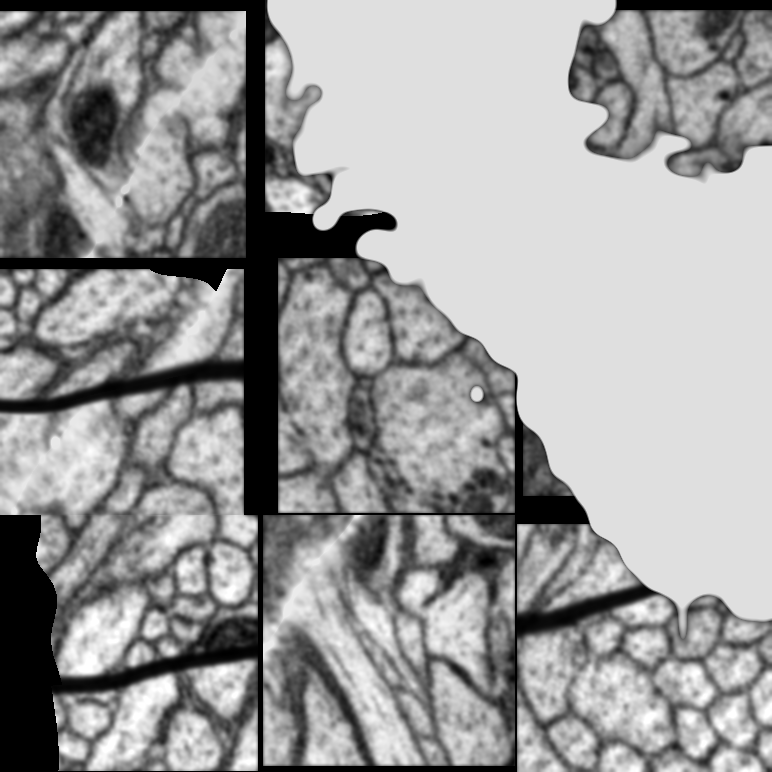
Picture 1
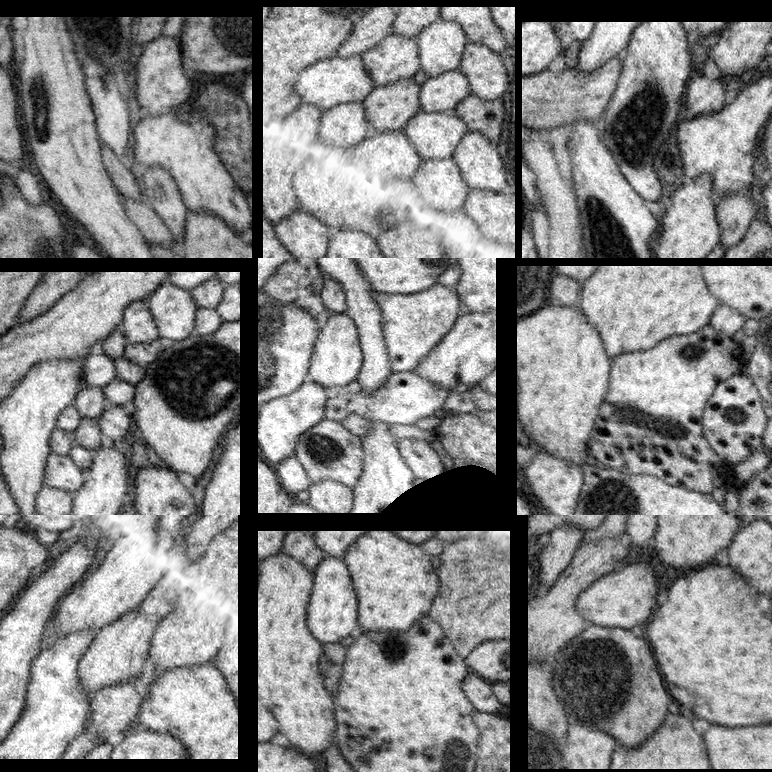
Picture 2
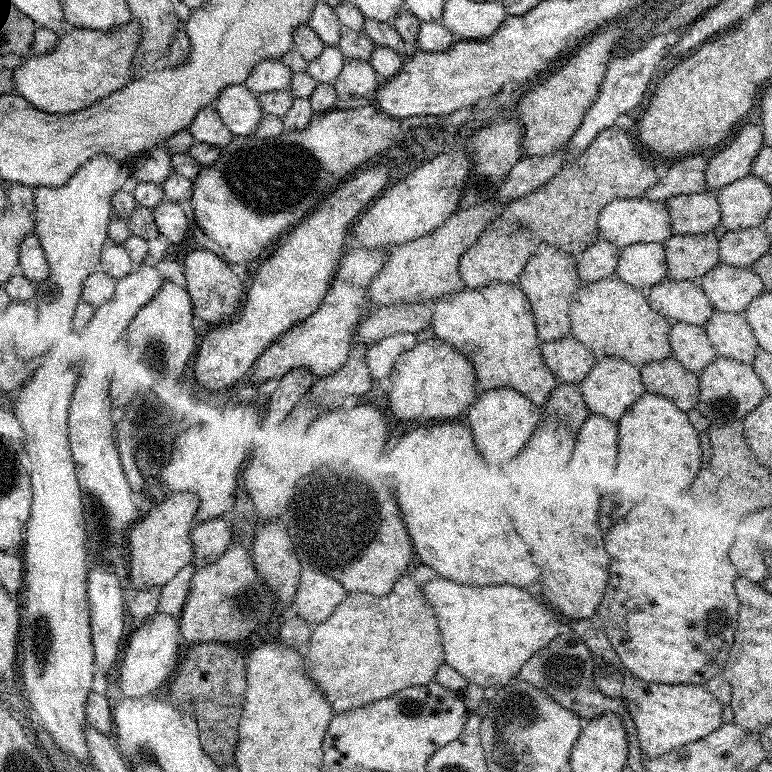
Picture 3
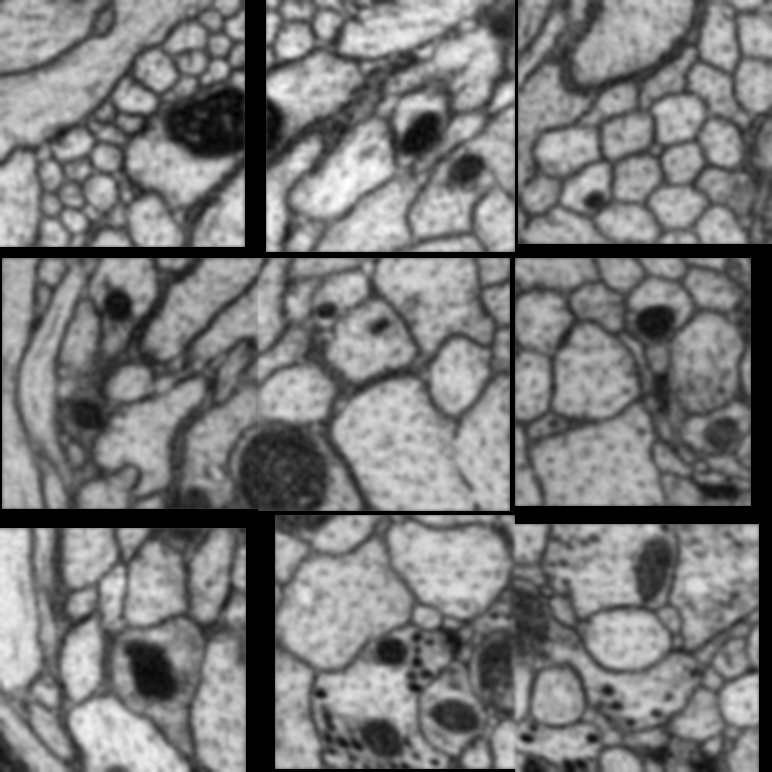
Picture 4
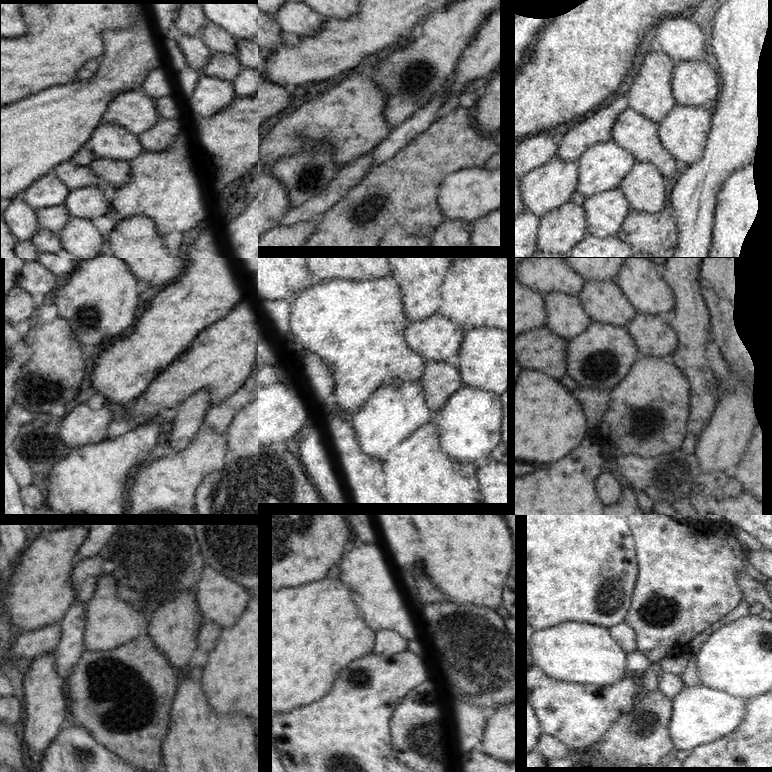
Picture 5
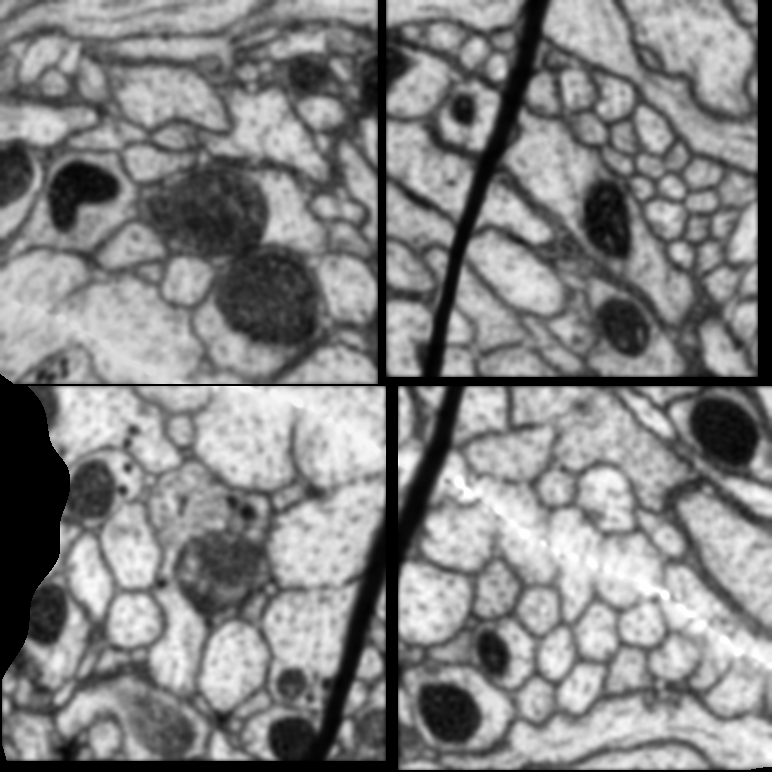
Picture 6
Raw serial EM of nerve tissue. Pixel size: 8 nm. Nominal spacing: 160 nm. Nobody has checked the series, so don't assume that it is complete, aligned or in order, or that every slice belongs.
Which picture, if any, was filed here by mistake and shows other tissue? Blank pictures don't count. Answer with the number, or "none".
none

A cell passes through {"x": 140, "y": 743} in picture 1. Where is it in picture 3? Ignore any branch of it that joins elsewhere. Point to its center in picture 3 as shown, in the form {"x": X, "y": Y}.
{"x": 107, "y": 505}

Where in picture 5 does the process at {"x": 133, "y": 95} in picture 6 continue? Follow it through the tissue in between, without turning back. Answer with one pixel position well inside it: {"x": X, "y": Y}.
{"x": 39, "y": 594}

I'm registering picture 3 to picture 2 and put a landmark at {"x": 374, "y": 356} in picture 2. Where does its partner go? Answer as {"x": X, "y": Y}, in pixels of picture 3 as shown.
{"x": 640, "y": 750}

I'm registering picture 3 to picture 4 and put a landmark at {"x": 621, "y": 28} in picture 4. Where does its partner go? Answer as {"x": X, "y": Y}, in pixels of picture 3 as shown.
{"x": 683, "y": 114}

